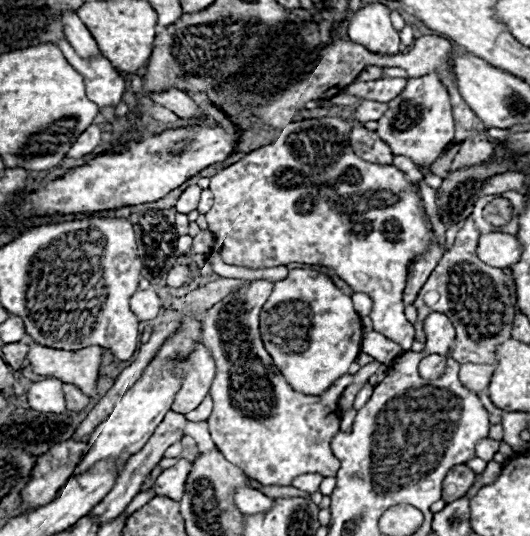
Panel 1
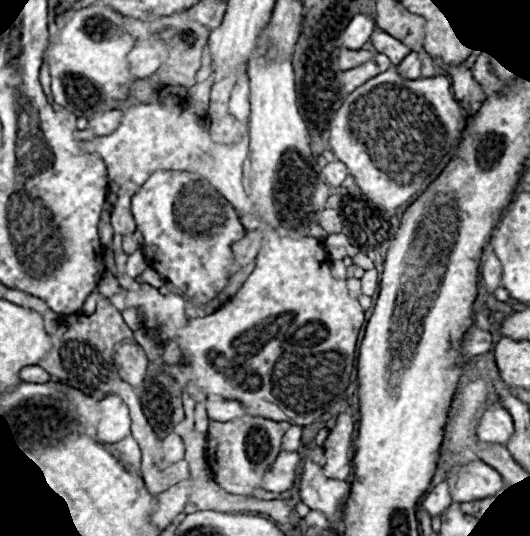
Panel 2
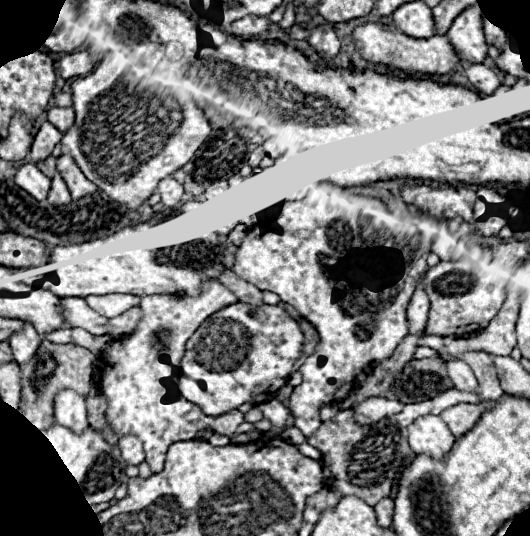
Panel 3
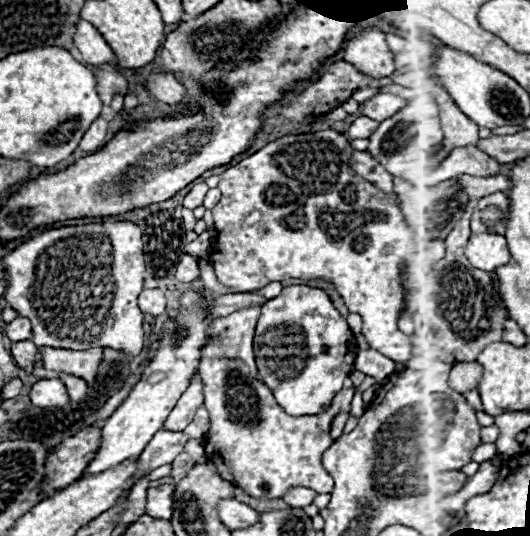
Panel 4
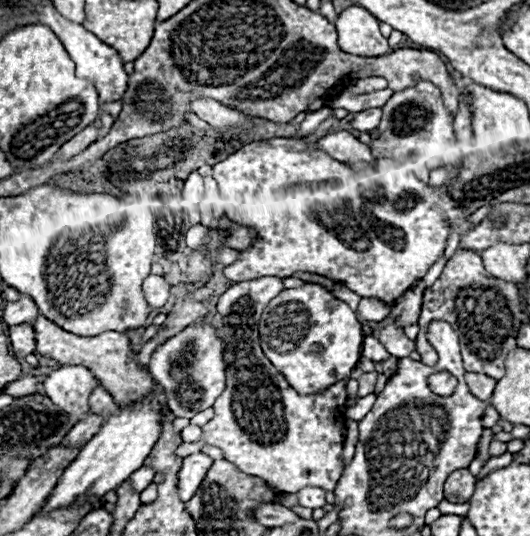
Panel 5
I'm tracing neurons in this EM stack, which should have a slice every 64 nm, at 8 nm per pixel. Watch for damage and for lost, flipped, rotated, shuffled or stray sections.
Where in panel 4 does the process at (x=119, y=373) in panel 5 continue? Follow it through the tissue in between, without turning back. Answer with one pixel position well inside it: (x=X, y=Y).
(x=84, y=364)

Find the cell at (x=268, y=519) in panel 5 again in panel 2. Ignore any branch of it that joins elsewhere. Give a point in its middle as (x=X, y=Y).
(x=149, y=54)

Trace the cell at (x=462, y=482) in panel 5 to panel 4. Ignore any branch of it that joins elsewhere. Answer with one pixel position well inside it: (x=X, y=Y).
(x=449, y=482)

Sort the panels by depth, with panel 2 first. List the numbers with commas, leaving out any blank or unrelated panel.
2, 3, 4, 1, 5

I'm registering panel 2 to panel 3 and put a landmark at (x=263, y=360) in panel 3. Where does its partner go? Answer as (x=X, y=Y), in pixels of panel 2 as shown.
(x=185, y=257)

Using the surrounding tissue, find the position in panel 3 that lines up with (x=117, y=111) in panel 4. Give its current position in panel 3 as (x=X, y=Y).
(x=277, y=30)

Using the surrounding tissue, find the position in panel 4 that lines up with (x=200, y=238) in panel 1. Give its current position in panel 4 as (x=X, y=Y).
(x=207, y=235)

